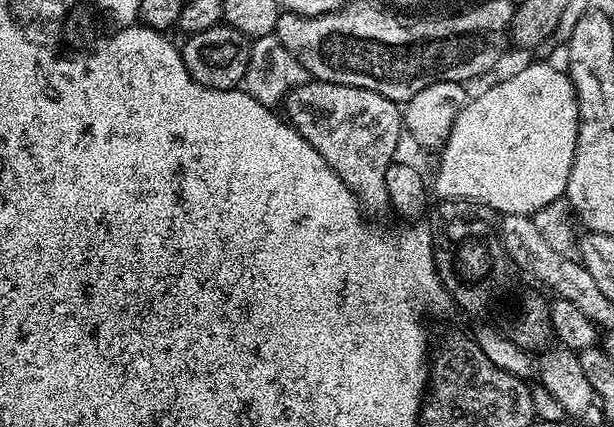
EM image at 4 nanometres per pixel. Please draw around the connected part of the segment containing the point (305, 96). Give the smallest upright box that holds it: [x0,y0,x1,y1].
[286,80,405,211]

